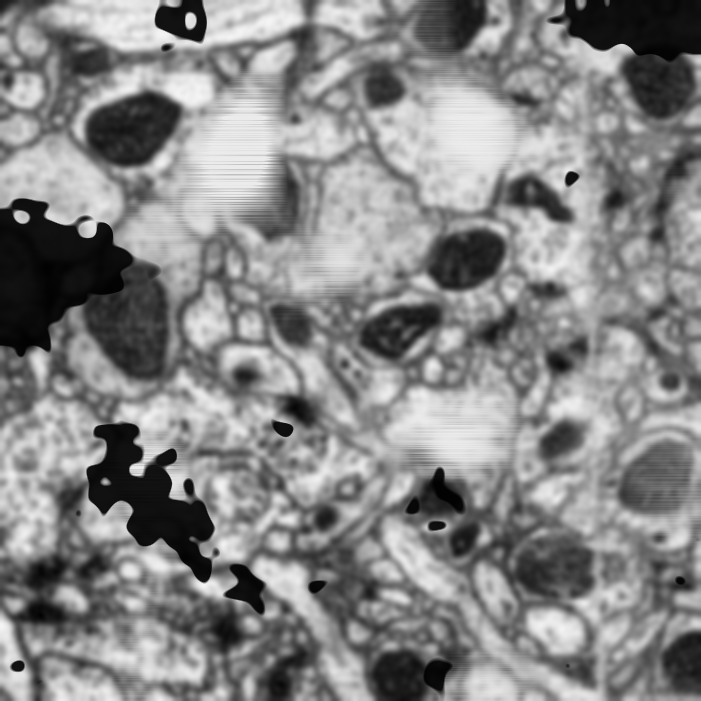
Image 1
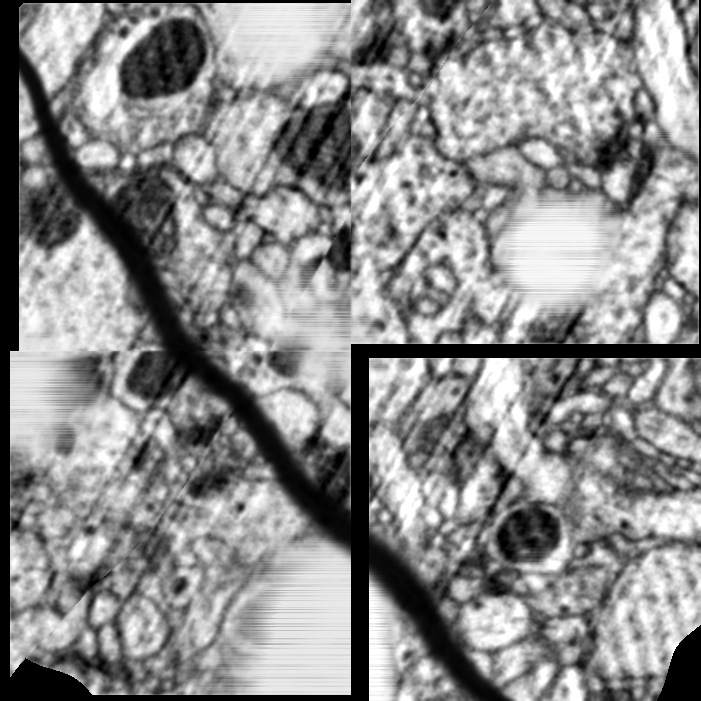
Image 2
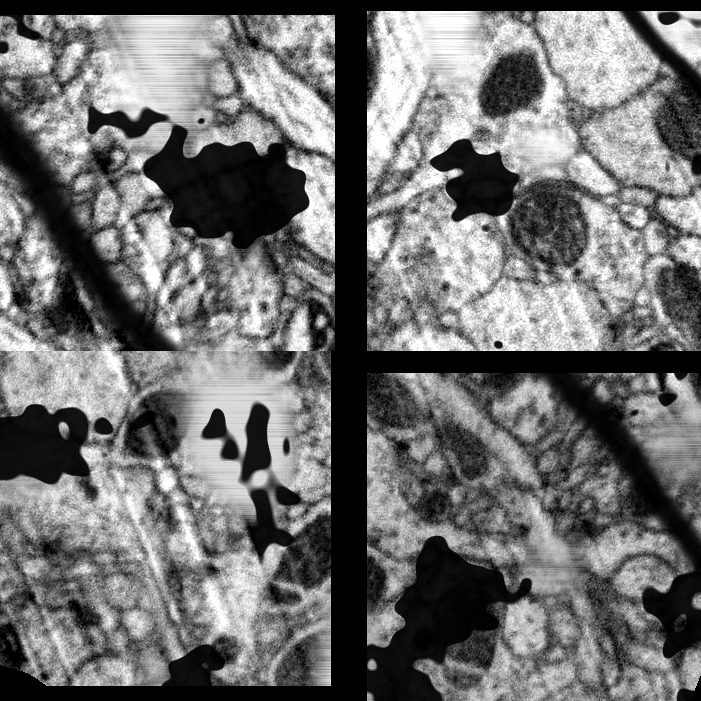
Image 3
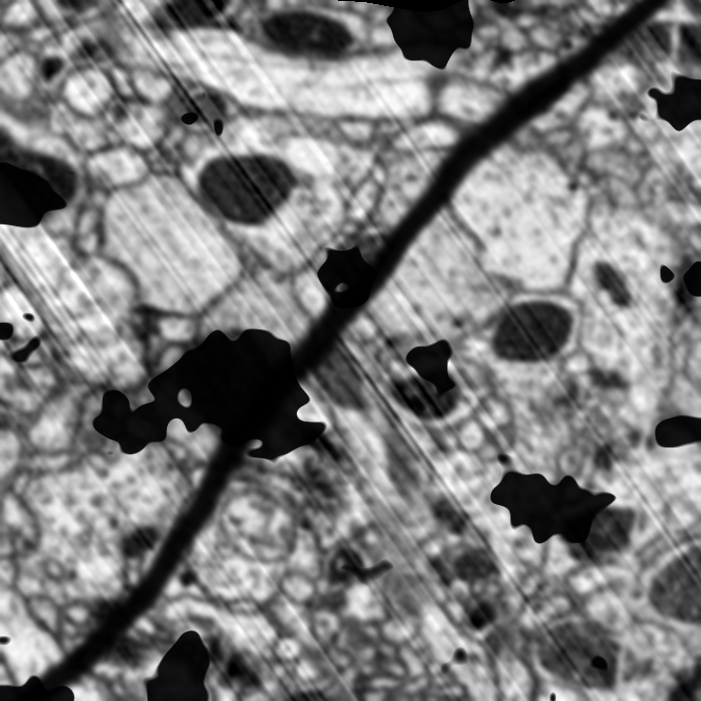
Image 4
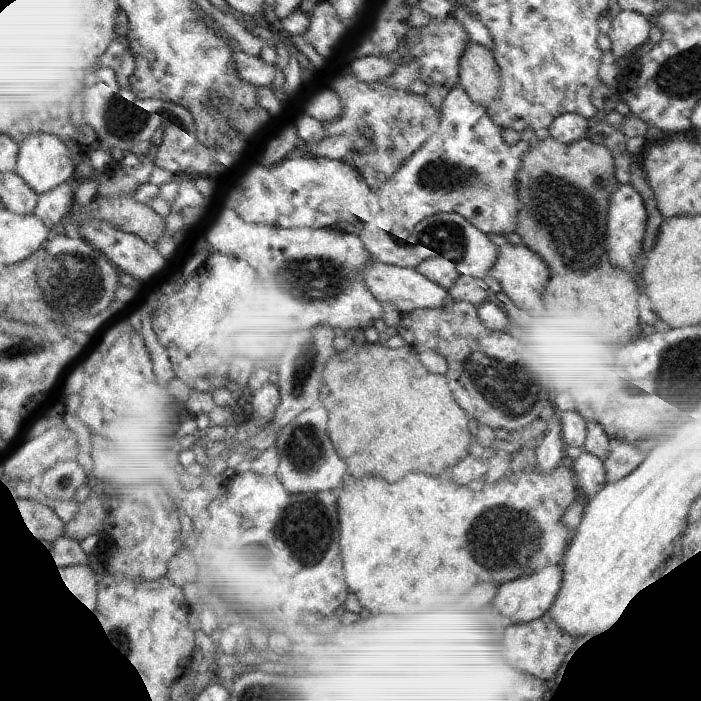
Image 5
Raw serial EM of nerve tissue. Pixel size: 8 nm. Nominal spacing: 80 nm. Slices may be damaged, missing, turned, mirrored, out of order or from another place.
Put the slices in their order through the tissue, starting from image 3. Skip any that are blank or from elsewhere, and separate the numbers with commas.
3, 4, 1, 2, 5

